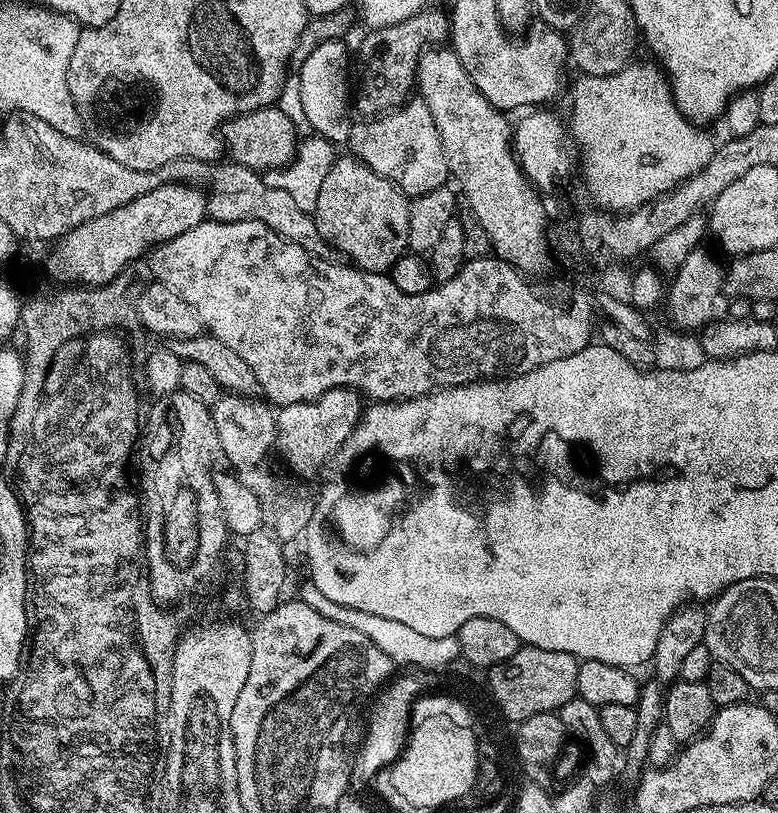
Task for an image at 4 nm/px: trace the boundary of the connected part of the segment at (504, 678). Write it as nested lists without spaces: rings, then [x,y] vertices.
[[[522,646],[514,658],[506,658],[506,662],[487,669],[486,685],[496,690],[496,697],[508,717],[519,722],[534,714],[556,712],[566,702],[577,699],[579,665],[575,656],[565,652]]]

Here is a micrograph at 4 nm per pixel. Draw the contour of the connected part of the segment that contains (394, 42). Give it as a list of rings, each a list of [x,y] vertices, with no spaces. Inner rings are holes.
[[[429,6],[423,11],[416,12],[412,16],[398,22],[387,24],[384,28],[373,28],[367,34],[368,37],[360,44],[360,85],[354,88],[354,108],[361,112],[361,117],[376,118],[381,114],[387,114],[403,105],[413,95],[416,88],[416,67],[420,61],[420,53],[429,46],[439,45],[447,41],[450,36],[450,20],[447,15],[435,12],[435,7]]]

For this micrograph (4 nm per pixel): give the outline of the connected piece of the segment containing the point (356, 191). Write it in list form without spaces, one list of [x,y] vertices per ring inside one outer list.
[[[351,154],[341,155],[330,166],[330,174],[318,190],[318,202],[314,219],[318,234],[345,261],[351,262],[364,272],[391,273],[394,262],[409,251],[410,200],[386,178],[374,174]]]

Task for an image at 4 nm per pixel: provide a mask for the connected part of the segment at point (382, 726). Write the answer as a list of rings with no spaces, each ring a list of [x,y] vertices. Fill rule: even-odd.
[[[416,670],[400,675],[404,676],[397,675],[373,701],[375,704],[370,712],[368,732],[354,758],[353,766],[350,766],[349,783],[353,789],[364,787],[368,779],[380,770],[387,769],[400,756],[410,731],[412,705],[426,689],[433,689],[430,687],[435,684],[437,673]]]

